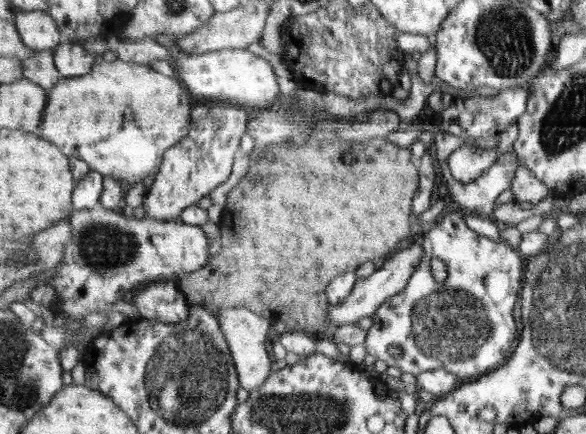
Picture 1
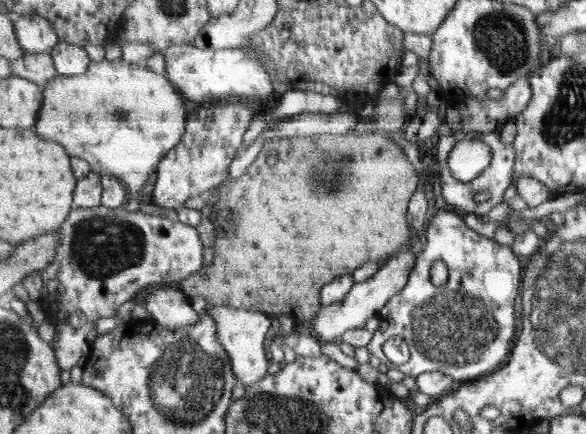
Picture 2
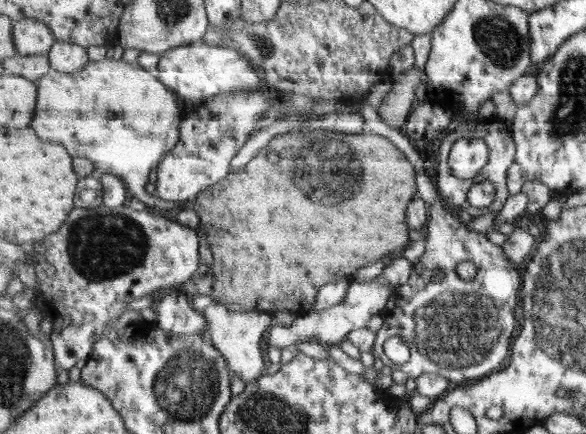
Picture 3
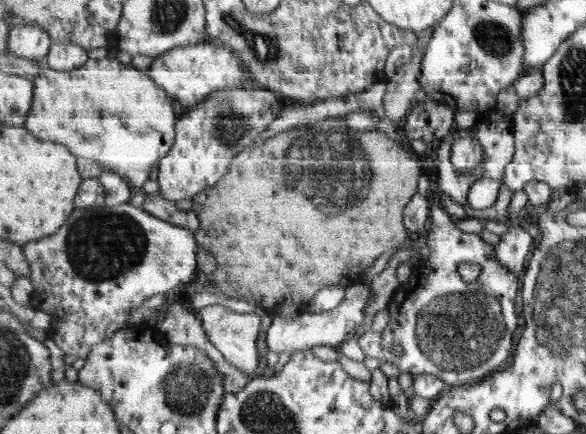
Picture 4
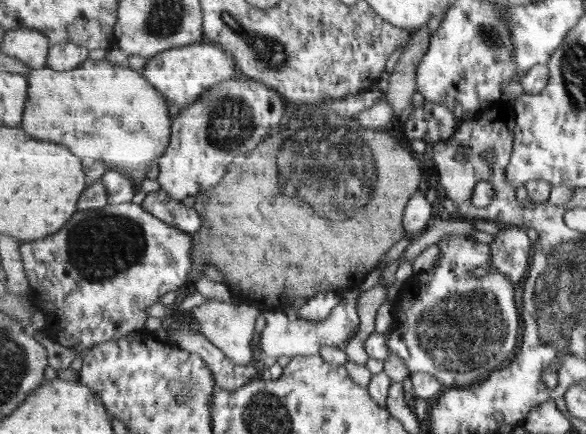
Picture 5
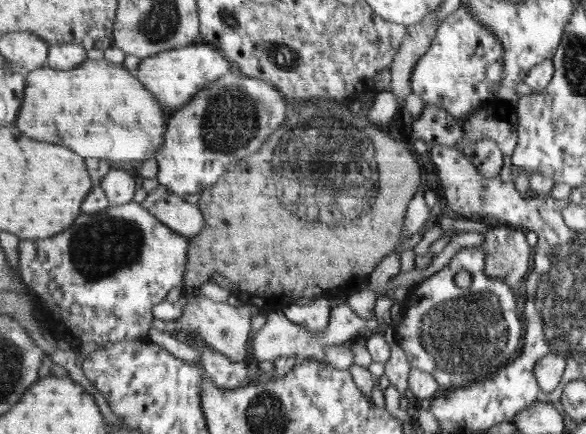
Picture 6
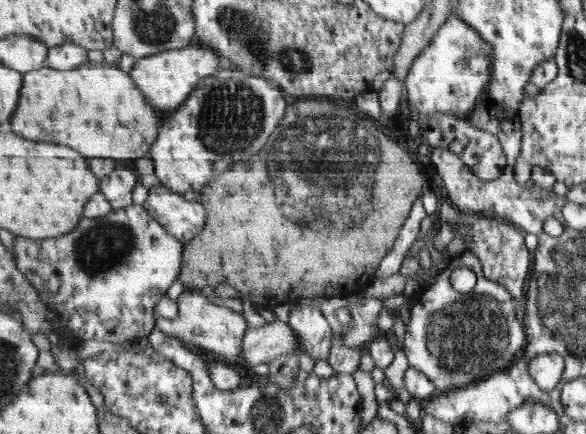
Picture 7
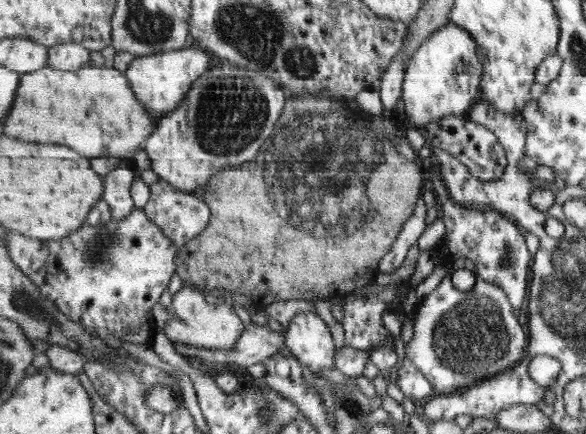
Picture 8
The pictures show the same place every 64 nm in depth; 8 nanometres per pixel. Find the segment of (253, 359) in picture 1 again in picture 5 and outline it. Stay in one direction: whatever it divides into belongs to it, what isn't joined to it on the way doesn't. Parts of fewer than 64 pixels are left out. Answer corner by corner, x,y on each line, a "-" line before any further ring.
207,301
191,309
186,317
194,322
194,328
220,348
236,365
249,365
253,360
253,338
255,338
255,320
264,311
257,305
236,304
236,302

